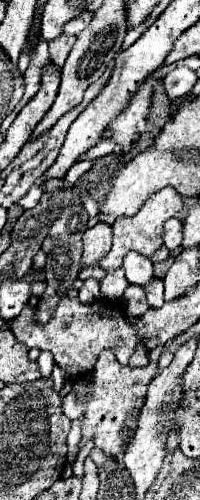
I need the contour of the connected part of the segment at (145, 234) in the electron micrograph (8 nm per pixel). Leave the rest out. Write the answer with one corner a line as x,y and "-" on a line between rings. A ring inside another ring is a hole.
163,188
157,194
153,194
143,208
129,218
119,218
111,228
113,228
113,246
109,250
109,254
101,260
99,266
105,271
116,270
121,268
123,256
127,250
137,250
143,256
151,256
159,246
163,246
161,242
161,226
167,218
177,216
181,210
181,196
173,190
173,188

